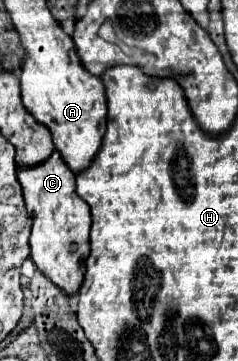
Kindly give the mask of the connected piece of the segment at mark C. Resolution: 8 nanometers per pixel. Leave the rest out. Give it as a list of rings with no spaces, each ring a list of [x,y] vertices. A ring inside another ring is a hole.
[[[58,150],[38,166],[22,166],[18,168],[18,180],[22,184],[24,200],[28,216],[32,218],[32,234],[30,234],[30,258],[38,266],[40,272],[50,276],[62,290],[68,294],[76,294],[82,284],[86,254],[90,252],[90,206],[74,192],[76,180],[74,172],[68,168]],[[76,242],[76,250],[70,250],[70,244]]]

